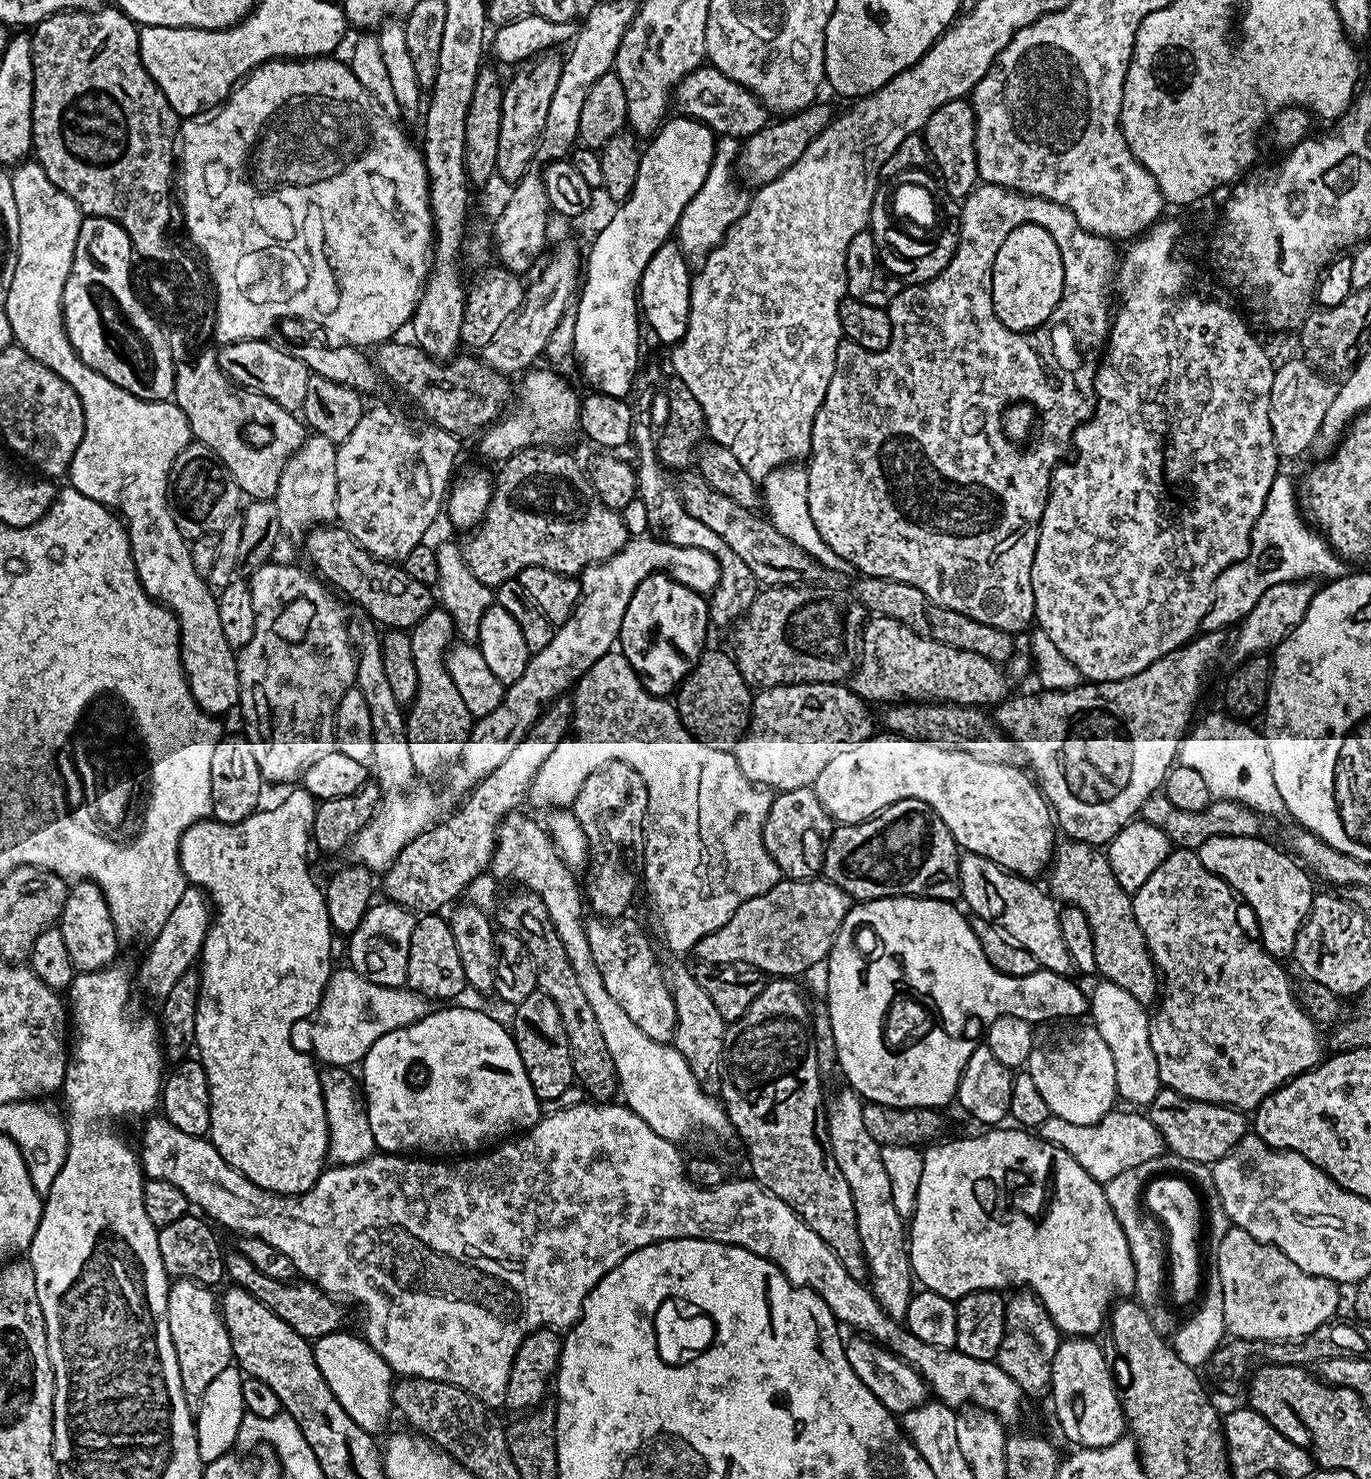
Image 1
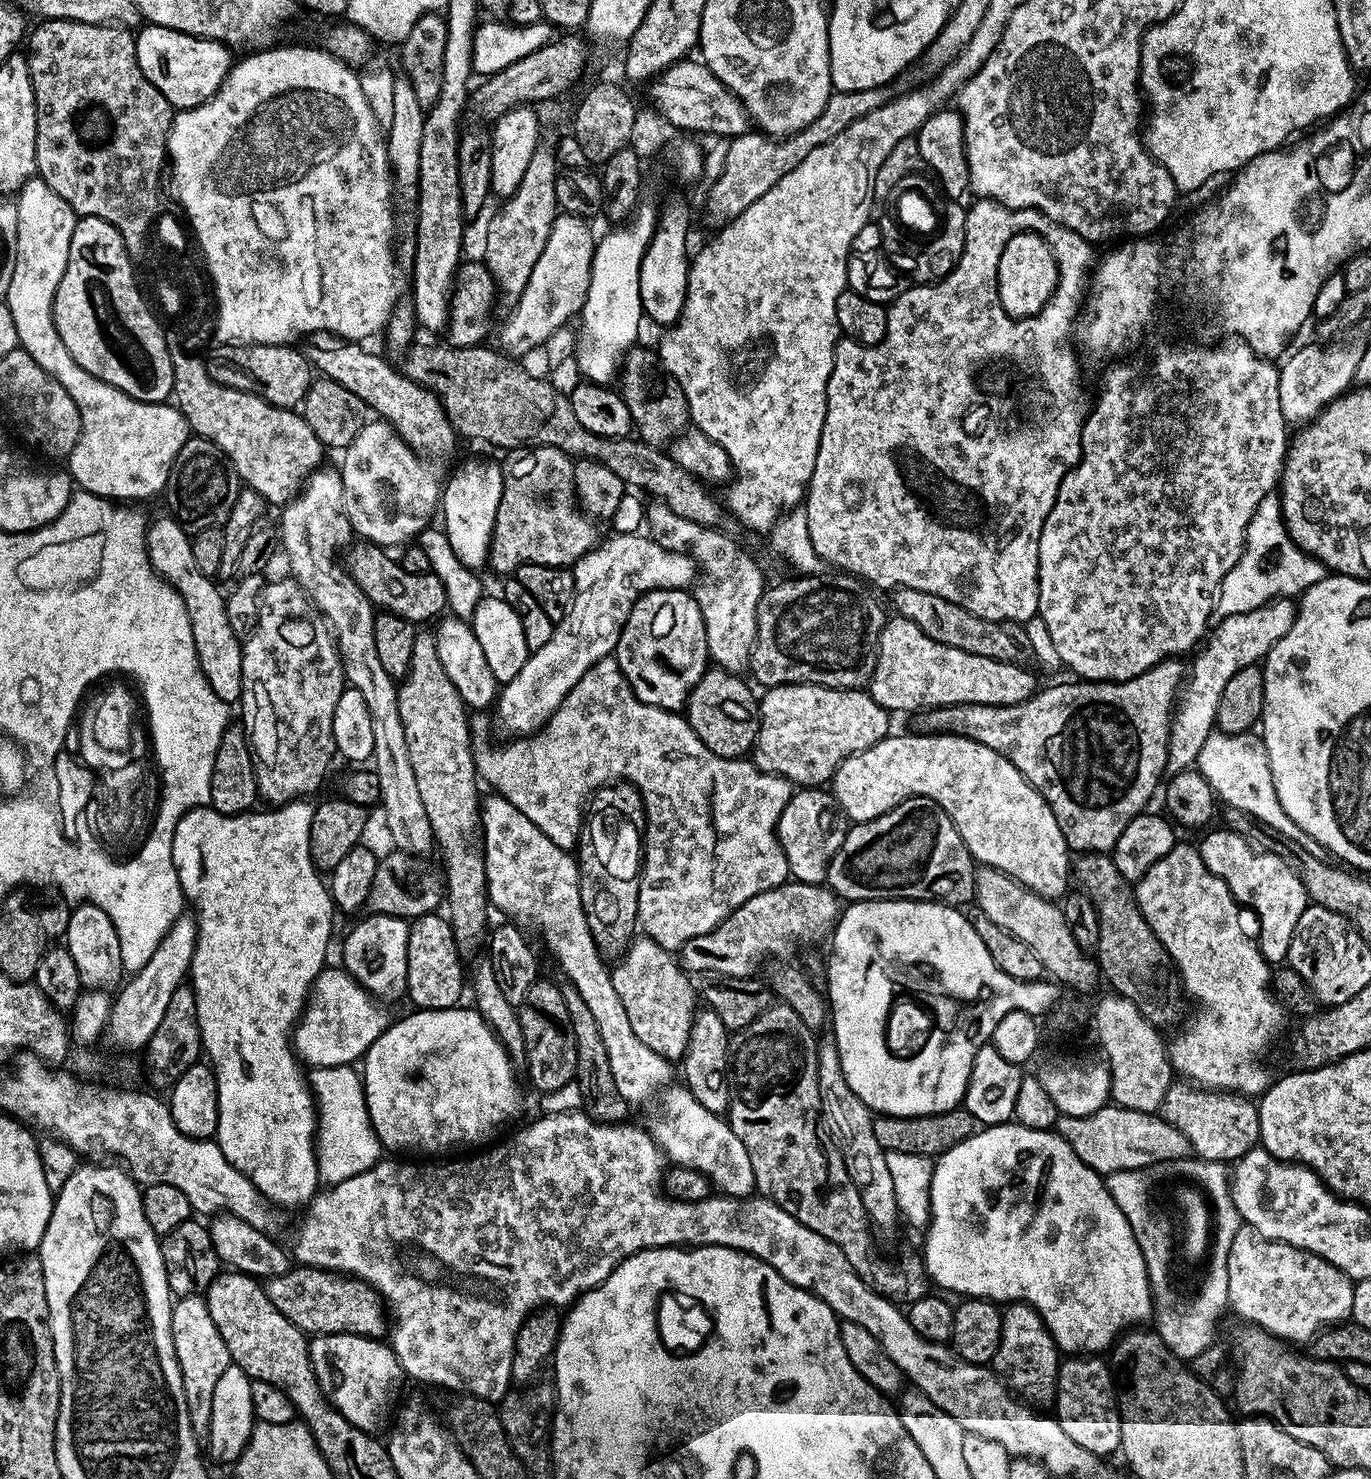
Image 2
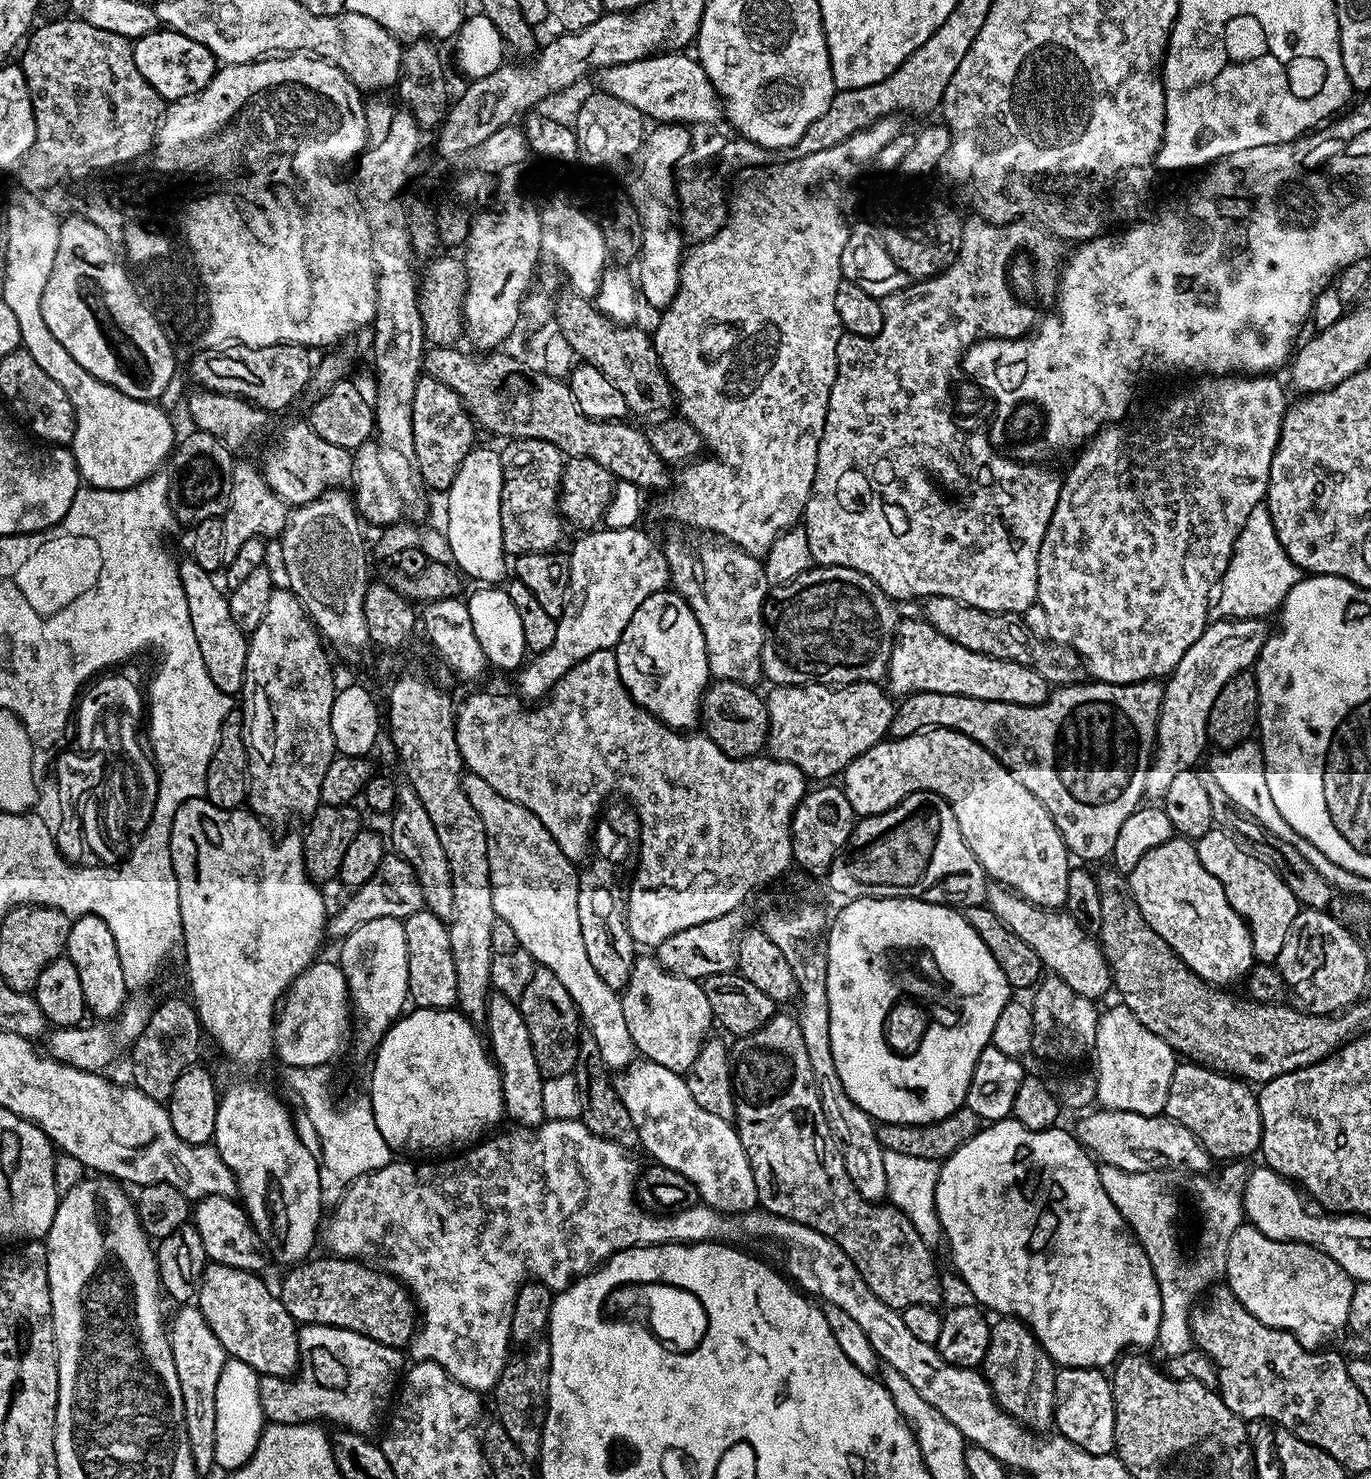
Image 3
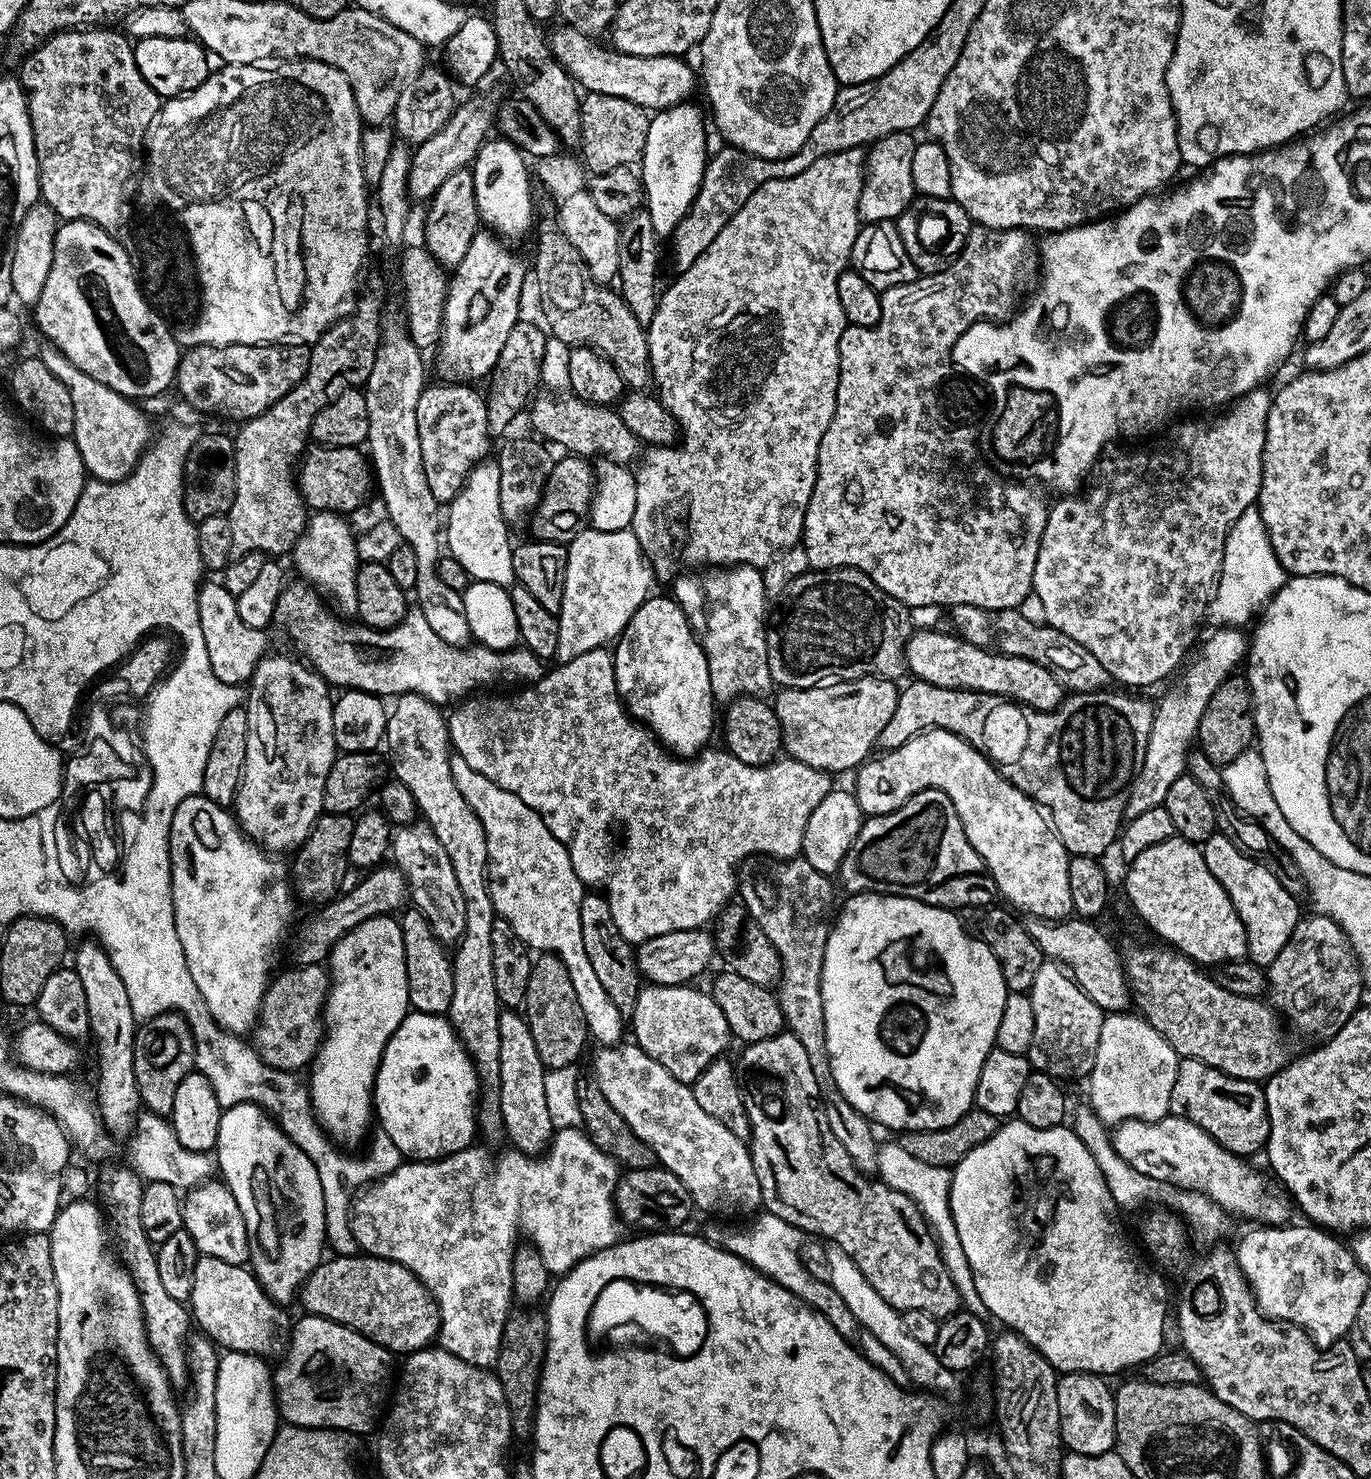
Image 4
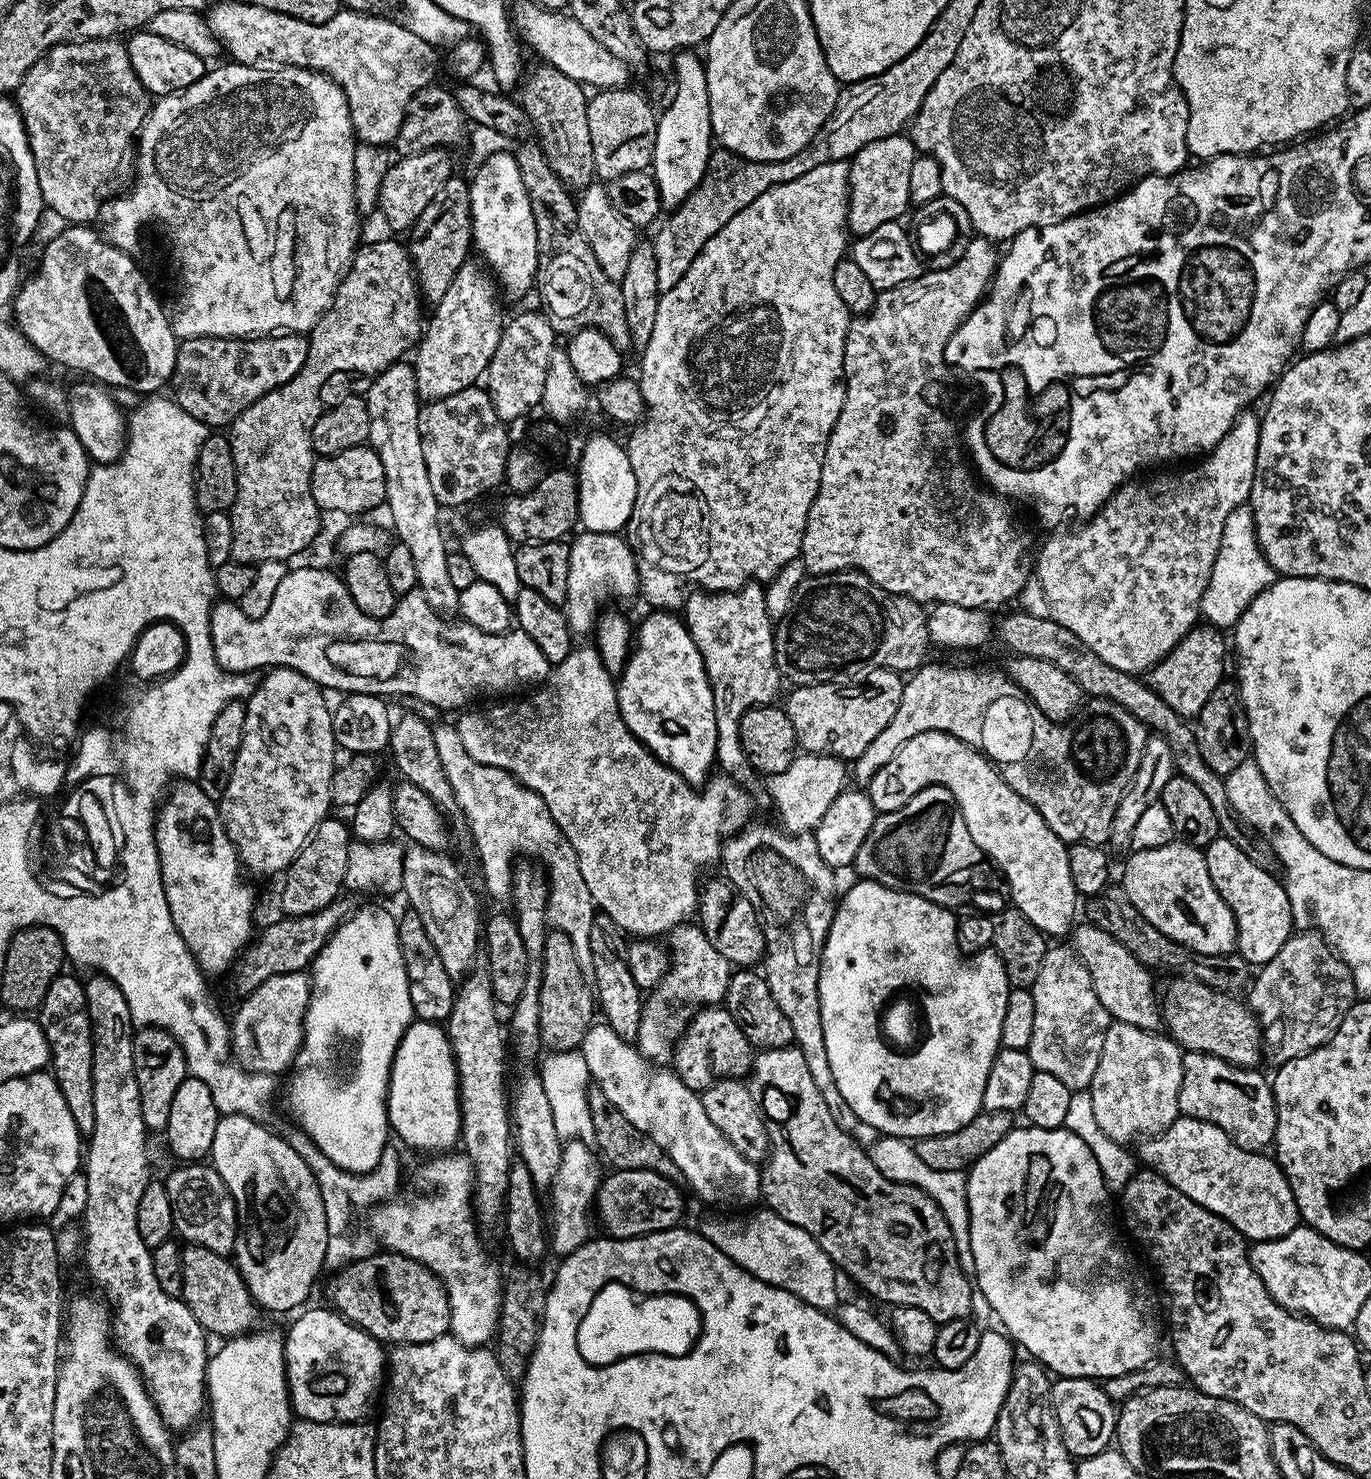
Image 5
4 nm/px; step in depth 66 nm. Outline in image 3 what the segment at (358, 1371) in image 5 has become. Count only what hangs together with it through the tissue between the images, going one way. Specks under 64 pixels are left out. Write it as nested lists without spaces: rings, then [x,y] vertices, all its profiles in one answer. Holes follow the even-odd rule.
[[[305,1324],[299,1330],[300,1365],[295,1376],[261,1376],[258,1398],[269,1423],[296,1425],[328,1420],[349,1432],[369,1435],[387,1392],[395,1391],[405,1367],[399,1349],[330,1325]]]

